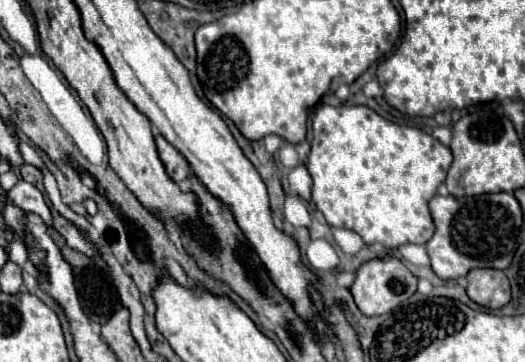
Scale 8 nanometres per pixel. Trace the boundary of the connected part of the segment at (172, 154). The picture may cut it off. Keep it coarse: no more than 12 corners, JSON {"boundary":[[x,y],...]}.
{"boundary":[[156,138],[160,160],[174,182],[190,174],[188,160],[164,138]]}

